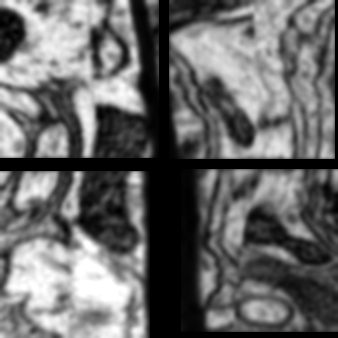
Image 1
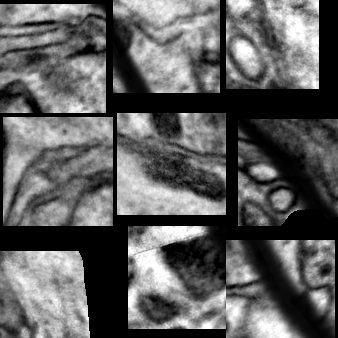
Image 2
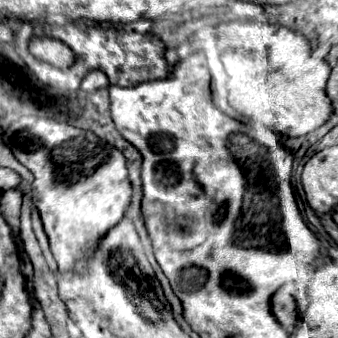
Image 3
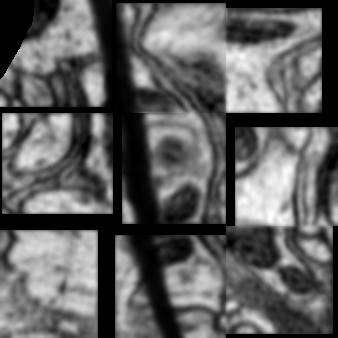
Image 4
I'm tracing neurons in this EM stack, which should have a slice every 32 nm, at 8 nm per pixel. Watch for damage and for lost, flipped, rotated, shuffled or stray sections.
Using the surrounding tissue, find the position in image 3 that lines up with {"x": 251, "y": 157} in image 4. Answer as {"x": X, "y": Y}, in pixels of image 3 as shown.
{"x": 108, "y": 254}

